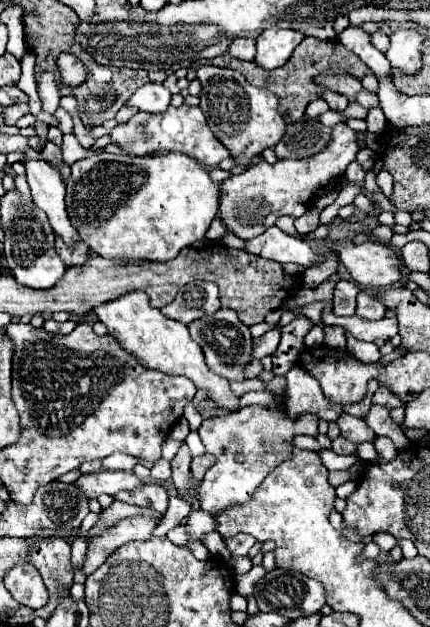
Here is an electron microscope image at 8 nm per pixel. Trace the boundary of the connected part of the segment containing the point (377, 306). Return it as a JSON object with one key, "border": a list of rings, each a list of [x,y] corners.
{"border":[[[364,288],[358,294],[358,306],[356,306],[356,316],[364,318],[364,320],[380,320],[384,318],[386,308],[382,308],[380,300],[374,300],[372,290]]]}

